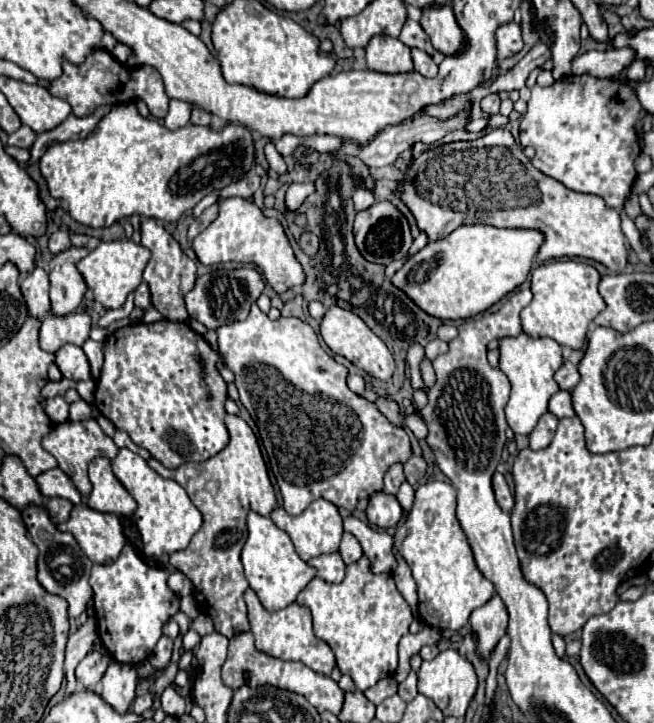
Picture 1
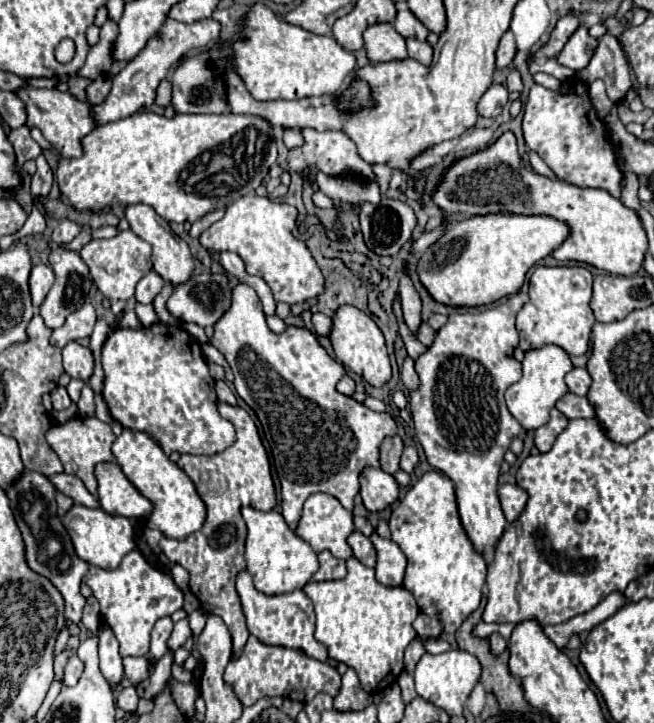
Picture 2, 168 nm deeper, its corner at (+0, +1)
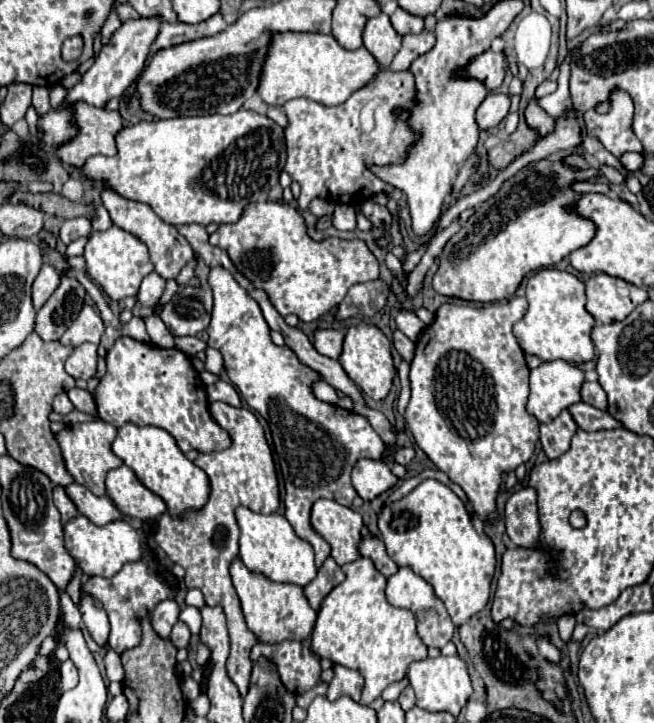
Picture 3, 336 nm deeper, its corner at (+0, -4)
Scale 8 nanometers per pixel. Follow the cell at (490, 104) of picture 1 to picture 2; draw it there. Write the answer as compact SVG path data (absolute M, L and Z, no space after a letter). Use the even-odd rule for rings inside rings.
M493 84L493 86L481 96L481 100L479 100L479 104L477 104L477 112L479 112L481 116L485 116L485 118L495 118L495 116L501 114L503 106L507 104L507 100L509 100L507 88L501 86L501 84Z

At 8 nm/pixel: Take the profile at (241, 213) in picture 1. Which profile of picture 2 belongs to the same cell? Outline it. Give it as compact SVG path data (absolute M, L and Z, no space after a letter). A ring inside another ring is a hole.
M247 194L227 206L225 216L201 234L201 244L213 250L229 250L243 258L247 272L261 276L277 302L301 304L315 300L325 292L325 278L307 248L307 244L293 236L297 224L297 208L285 202L273 202L267 196Z

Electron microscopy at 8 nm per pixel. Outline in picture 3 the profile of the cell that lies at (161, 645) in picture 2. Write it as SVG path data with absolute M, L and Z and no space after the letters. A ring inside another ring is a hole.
M163 601L151 613L151 625L161 639L167 639L179 617L179 605L175 601Z

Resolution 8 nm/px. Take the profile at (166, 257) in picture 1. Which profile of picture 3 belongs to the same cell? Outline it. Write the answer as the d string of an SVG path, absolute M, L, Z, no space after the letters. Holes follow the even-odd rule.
M101 189L101 199L103 199L103 205L105 209L109 211L113 223L125 231L129 231L131 235L135 235L137 239L141 239L147 249L149 249L149 255L151 255L151 263L155 265L155 271L163 277L163 279L175 279L179 275L179 271L189 263L193 261L195 253L191 249L191 245L187 243L187 239L183 235L179 235L179 231L173 227L173 225L167 225L163 223L155 211L145 205L145 203L137 203L137 201L129 201L129 199L123 199L121 195L117 195L115 191L111 189Z

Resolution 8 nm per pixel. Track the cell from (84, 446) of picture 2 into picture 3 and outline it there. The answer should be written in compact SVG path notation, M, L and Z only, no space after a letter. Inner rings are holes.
M103 421L79 423L79 425L71 425L71 427L65 427L63 431L59 431L55 435L55 441L61 447L65 467L69 471L69 475L73 477L73 481L79 485L85 485L93 495L103 495L107 471L123 465L123 461L117 455L113 455L113 451L111 451L111 443L115 441L115 427L109 423L103 423Z

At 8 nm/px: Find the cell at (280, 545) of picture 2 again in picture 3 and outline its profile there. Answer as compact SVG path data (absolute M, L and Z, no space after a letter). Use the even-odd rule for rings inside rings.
M237 507L235 509L237 523L241 527L241 537L239 537L239 557L245 563L245 567L253 573L265 575L267 579L275 583L293 583L305 587L311 583L317 575L317 565L313 561L313 549L307 541L299 539L289 525L289 521L279 515L263 515L263 513L253 513L247 507Z

